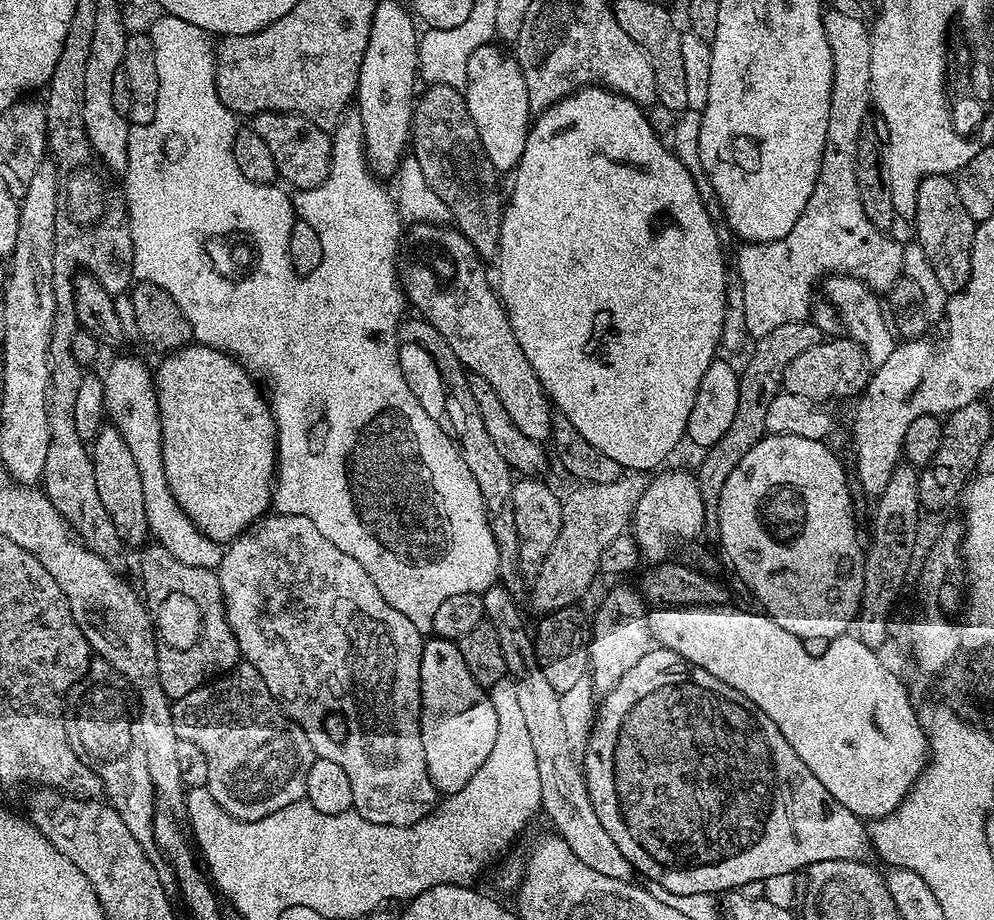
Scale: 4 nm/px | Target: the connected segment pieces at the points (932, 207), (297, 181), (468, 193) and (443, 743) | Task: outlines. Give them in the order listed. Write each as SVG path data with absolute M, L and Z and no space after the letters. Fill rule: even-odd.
M951 175L928 176L920 183L914 223L915 239L922 250L926 250L926 258L930 258L934 274L938 274L938 282L942 282L942 286L950 294L964 291L970 278L970 254L977 221L966 214L966 206L962 206L962 198L958 198L956 182Z
M257 112L250 126L274 154L279 179L293 184L293 189L316 188L328 176L332 169L332 137L313 120L294 112Z
M432 84L419 93L412 110L411 155L418 158L426 182L442 198L460 233L474 246L480 259L500 259L500 221L502 200L496 193L496 167L489 162L478 138L478 130L468 113L464 93L459 87Z
M439 638L425 639L422 658L420 659L420 737L422 738L422 750L426 754L428 777L437 793L452 796L458 790L462 790L462 786L466 786L466 782L470 782L470 778L474 778L474 773L481 768L482 762L486 762L486 758L490 758L490 750L494 750L494 738L497 734L498 714L494 714L492 697L478 682L474 682L470 670L466 670L466 661L462 659L462 650L459 643L454 640L442 640Z

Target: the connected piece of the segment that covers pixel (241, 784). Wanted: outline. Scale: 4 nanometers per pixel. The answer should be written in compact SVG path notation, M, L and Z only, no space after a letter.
M241 662L223 676L190 690L190 694L174 701L172 717L178 738L194 742L206 758L208 793L234 818L261 820L305 799L306 774L310 774L314 759L310 738L306 738L302 726L288 717L278 697L270 694L266 682L262 682L262 674L252 664Z

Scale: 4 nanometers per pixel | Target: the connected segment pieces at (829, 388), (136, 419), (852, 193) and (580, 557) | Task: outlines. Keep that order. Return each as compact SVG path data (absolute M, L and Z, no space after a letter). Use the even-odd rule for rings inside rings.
M824 338L820 344L803 350L784 372L783 391L794 394L803 400L828 402L824 400L844 400L847 396L859 397L868 384L870 365L868 354L856 340L830 340Z
M120 356L109 366L108 373L103 373L102 379L107 419L111 427L117 428L122 438L126 438L130 454L134 454L134 462L138 462L138 474L142 474L142 498L146 498L146 518L151 539L170 550L178 562L186 562L186 566L219 569L225 545L206 538L206 534L202 534L198 526L190 522L182 506L178 506L174 494L170 494L162 466L162 426L150 368L148 372L147 366L136 356Z
M828 10L824 12L824 29L826 30L826 42L830 42L830 50L832 51L832 61L834 62L834 78L832 79L832 93L830 94L830 122L826 130L826 146L822 154L822 166L820 173L816 179L814 190L810 194L810 202L806 202L806 210L802 210L802 214L798 218L798 222L794 222L794 230L790 230L790 234L786 238L778 238L774 242L766 242L765 244L750 244L747 242L741 243L740 249L736 252L736 268L734 264L734 272L740 275L740 283L738 289L744 296L744 314L745 326L747 328L748 336L752 338L759 338L771 332L782 324L790 323L792 321L805 322L811 315L812 310L812 294L814 288L819 285L820 281L833 274L845 274L857 276L864 281L867 288L871 288L877 294L887 293L888 289L896 285L897 280L901 279L904 270L904 244L901 241L891 240L888 234L885 234L881 229L877 228L874 221L866 216L866 211L862 206L862 198L859 197L858 178L856 177L856 155L858 154L858 132L861 129L862 120L869 115L870 112L870 42L872 37L870 35L870 28L864 20L858 18L850 18L850 14L842 14L835 10Z
M629 471L614 482L605 485L590 484L587 482L576 486L576 489L567 497L563 497L562 503L564 513L562 514L562 526L558 538L554 542L554 546L546 554L546 558L542 562L540 568L535 569L534 576L536 581L530 584L530 596L532 592L532 604L540 611L540 614L556 612L559 608L573 607L588 592L588 587L592 584L592 579L598 576L600 572L600 559L602 552L619 536L625 535L624 528L633 523L636 515L636 503L638 498L642 498L642 494L646 490L649 477L642 472Z

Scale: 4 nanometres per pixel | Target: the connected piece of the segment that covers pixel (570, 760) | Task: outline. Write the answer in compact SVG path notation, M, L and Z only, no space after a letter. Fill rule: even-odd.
M500 582L482 593L484 598L484 615L487 623L491 624L492 629L498 634L498 646L502 646L502 658L508 667L507 679L514 682L514 690L518 690L518 703L522 710L522 715L526 726L530 730L530 743L534 745L534 758L538 758L538 779L542 782L542 798L540 807L543 815L548 815L548 820L553 824L555 835L563 838L566 846L574 850L576 857L590 870L598 870L598 874L606 874L606 878L618 878L619 880L631 881L634 876L634 869L630 861L624 857L622 850L606 834L606 826L598 822L598 814L594 814L594 806L590 802L588 784L584 781L584 769L581 761L572 753L572 740L570 730L566 726L566 718L562 718L562 706L560 705L560 693L550 686L546 674L542 674L542 666L536 661L536 646L533 633L530 628L524 625L524 616L520 613L517 597L508 592Z

